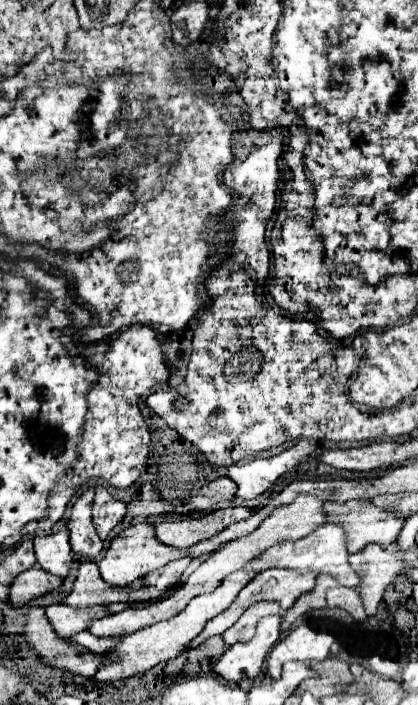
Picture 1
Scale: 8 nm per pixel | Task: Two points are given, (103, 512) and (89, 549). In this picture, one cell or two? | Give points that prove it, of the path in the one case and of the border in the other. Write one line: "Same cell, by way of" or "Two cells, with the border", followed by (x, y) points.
Two cells, with the border (95, 487), (95, 498), (93, 503), (92, 518), (96, 532), (103, 541)

